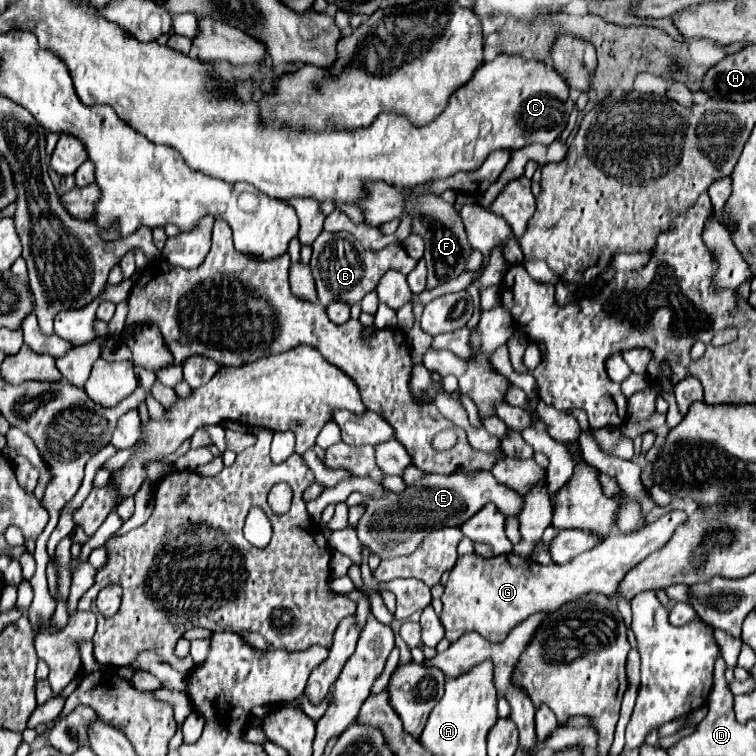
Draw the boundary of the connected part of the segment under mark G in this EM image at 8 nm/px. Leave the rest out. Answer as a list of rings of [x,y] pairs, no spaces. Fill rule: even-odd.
[[[671,509],[655,523],[643,525],[639,531],[627,535],[617,531],[611,533],[603,543],[563,565],[539,565],[529,557],[525,559],[515,553],[497,555],[491,559],[479,555],[463,555],[451,569],[451,575],[445,583],[445,593],[441,597],[441,623],[445,627],[445,637],[449,641],[457,641],[461,635],[477,631],[489,641],[503,641],[507,633],[523,623],[529,615],[539,611],[555,611],[573,599],[581,599],[581,595],[587,595],[589,591],[617,597],[619,611],[629,625],[631,607],[629,601],[617,595],[619,581],[647,555],[665,547],[665,543],[673,537],[673,531],[683,523],[687,523],[687,513],[681,509]]]

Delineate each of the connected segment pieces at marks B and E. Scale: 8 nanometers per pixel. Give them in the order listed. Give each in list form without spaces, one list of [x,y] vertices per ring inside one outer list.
[[[323,231],[313,243],[311,271],[315,277],[319,303],[327,307],[331,301],[345,301],[349,305],[359,303],[367,291],[375,289],[379,277],[387,269],[397,269],[403,275],[407,275],[415,267],[415,263],[417,261],[411,259],[407,255],[407,251],[403,249],[403,245],[399,245],[399,243],[393,243],[381,251],[367,251],[349,233],[327,233],[327,231]]]
[[[481,471],[475,477],[465,473],[451,475],[427,475],[417,485],[411,485],[401,493],[389,493],[381,499],[369,499],[361,495],[361,503],[367,505],[363,519],[357,523],[357,535],[363,545],[367,545],[373,553],[379,553],[381,559],[411,555],[425,533],[421,527],[443,527],[443,525],[461,525],[471,519],[479,509],[487,503],[495,503],[505,517],[519,517],[523,511],[523,495],[513,491],[507,485],[495,481],[489,471]]]

